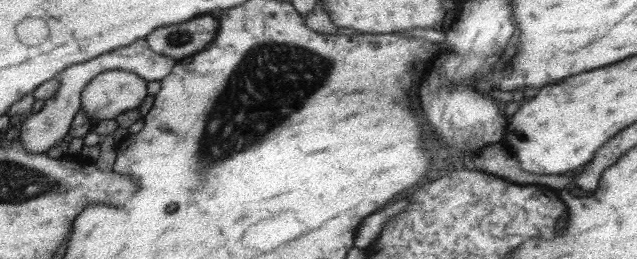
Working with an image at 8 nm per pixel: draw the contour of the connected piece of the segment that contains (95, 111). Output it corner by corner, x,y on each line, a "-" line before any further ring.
131,71
99,74
84,91
83,108
89,119
114,120
126,110
137,109
148,96
148,81

